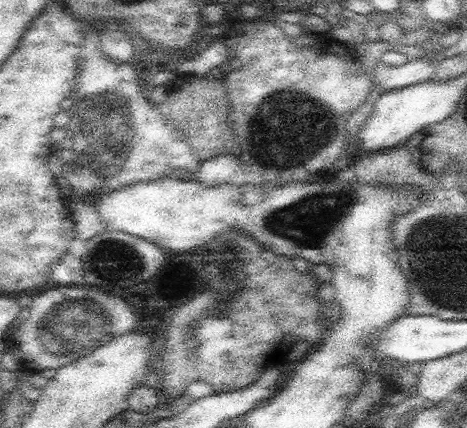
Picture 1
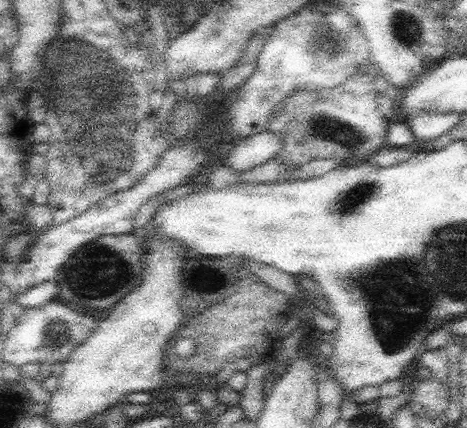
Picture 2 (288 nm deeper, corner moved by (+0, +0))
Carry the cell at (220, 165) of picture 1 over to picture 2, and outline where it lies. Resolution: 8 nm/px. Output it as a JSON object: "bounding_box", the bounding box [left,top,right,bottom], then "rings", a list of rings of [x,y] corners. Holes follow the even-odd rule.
{"bounding_box":[229,132,283,172],"rings":[[[259,132],[229,146],[229,168],[247,172],[273,160],[283,150],[283,140],[275,132]]]}

